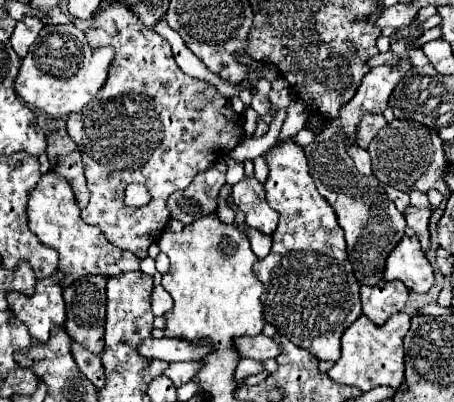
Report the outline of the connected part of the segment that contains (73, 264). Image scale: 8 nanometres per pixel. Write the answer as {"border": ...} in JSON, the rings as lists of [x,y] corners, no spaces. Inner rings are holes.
{"border":[[[52,169],[40,177],[40,181],[34,189],[30,189],[30,195],[28,195],[28,225],[30,225],[32,233],[36,233],[36,237],[46,247],[52,247],[52,249],[58,251],[58,269],[64,273],[64,285],[70,285],[72,281],[76,281],[78,277],[88,275],[88,273],[100,273],[100,275],[106,275],[106,277],[114,277],[114,275],[120,275],[124,271],[138,271],[140,269],[140,259],[134,253],[128,253],[128,251],[122,251],[122,249],[114,247],[112,243],[106,241],[100,227],[92,227],[92,225],[88,225],[80,219],[80,207],[76,205],[76,197],[72,193],[72,187],[68,185],[68,181],[64,181],[64,177],[60,177]]]}

